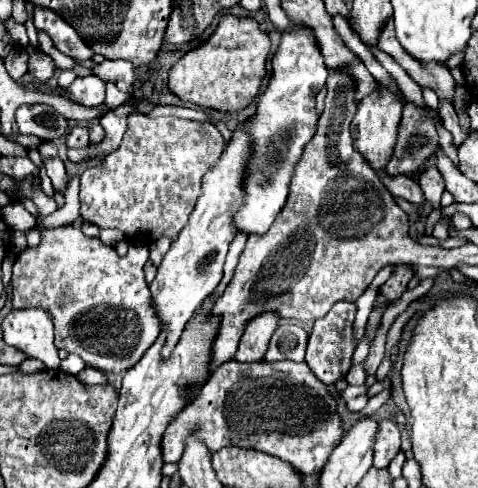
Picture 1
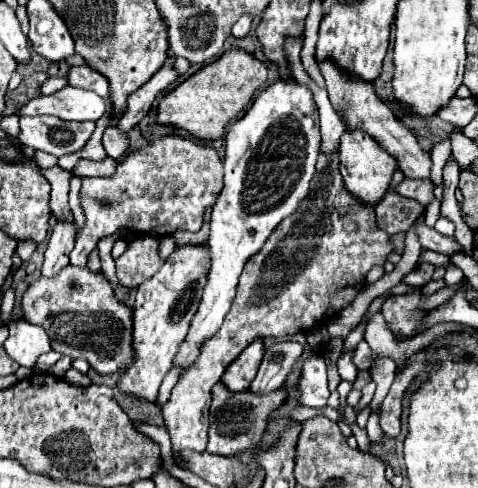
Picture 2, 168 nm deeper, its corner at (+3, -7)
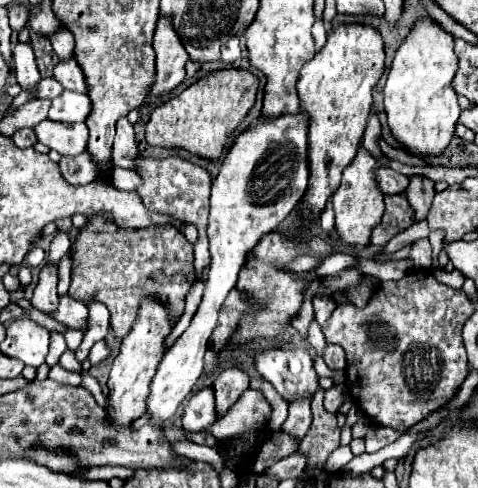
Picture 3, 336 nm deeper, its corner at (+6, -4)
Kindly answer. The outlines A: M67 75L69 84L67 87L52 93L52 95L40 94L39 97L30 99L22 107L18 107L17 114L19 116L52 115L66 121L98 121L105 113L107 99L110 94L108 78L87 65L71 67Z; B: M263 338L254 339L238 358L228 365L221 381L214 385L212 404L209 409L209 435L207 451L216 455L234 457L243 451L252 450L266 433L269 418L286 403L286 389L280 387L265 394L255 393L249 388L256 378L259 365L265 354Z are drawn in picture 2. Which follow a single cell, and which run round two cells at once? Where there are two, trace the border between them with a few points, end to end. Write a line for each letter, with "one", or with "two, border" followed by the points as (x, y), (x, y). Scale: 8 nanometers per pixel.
A: two, border (69, 84), (92, 90), (106, 100)
B: two, border (220, 381), (231, 390), (236, 391), (248, 388)

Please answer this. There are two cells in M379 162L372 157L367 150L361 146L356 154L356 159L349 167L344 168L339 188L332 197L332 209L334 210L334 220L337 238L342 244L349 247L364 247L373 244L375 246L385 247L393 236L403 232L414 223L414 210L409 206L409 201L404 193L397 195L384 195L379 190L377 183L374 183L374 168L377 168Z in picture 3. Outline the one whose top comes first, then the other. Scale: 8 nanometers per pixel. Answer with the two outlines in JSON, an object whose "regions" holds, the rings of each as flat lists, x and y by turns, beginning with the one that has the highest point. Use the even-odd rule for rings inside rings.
{"regions":[[[361,146,356,159,349,167,344,168,339,188,332,197,332,209,337,238,349,247,364,247,371,244,371,233,381,223,384,214,384,194,374,183,374,168,379,162]],[[399,193,397,195,384,195,384,214,381,223,372,230,371,244,385,247,393,236,403,232,403,230,409,228,413,223,414,210,410,208,409,201,404,193]]]}

